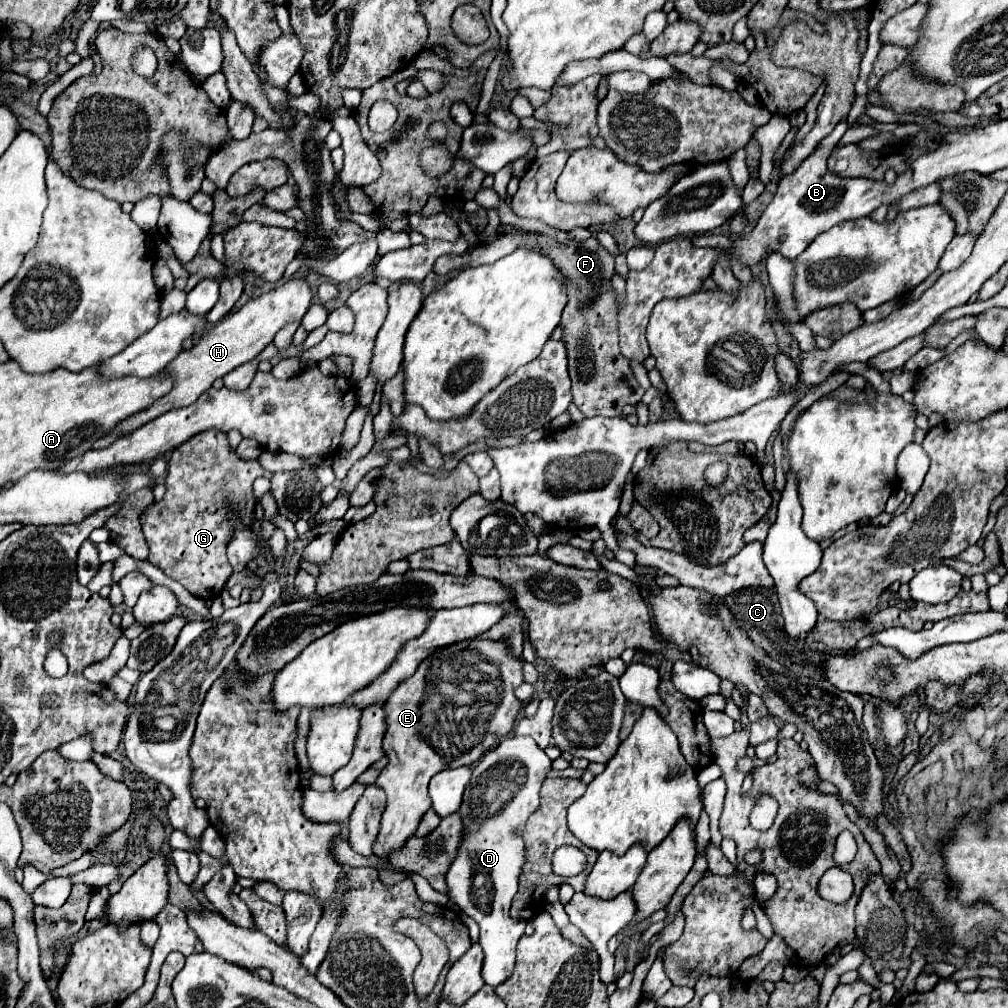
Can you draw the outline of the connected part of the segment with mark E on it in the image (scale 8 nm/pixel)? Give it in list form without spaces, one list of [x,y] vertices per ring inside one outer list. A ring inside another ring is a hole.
[[[465,640],[463,644],[443,648],[443,652],[439,652],[439,660],[441,660],[441,654],[449,656],[447,660],[451,660],[451,664],[447,668],[451,672],[443,672],[441,676],[441,662],[423,660],[417,672],[395,688],[395,692],[391,694],[391,698],[383,708],[385,722],[387,722],[387,730],[383,736],[383,750],[389,758],[389,764],[383,768],[383,772],[375,780],[375,786],[385,790],[387,794],[387,806],[385,806],[379,836],[373,848],[373,854],[379,858],[387,858],[389,852],[397,852],[415,834],[419,820],[431,808],[431,798],[427,792],[427,784],[431,776],[435,776],[445,768],[459,768],[459,766],[469,766],[479,762],[487,750],[491,750],[501,738],[505,738],[513,730],[515,716],[521,710],[521,702],[515,698],[513,688],[523,684],[523,676],[521,676],[523,662],[521,658],[515,660],[509,656],[503,640],[497,640],[497,642]],[[441,678],[443,682],[449,682],[457,688],[441,688]],[[463,706],[467,708],[467,716],[455,716],[455,712]]]

